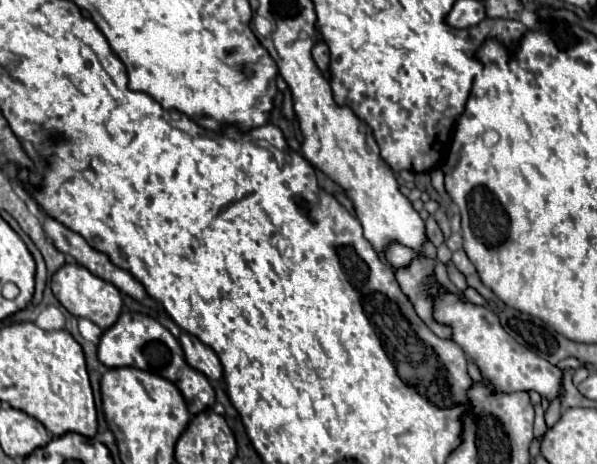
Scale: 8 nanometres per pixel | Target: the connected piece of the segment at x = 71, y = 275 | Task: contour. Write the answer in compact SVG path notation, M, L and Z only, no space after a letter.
M67 263L65 267L61 267L55 275L53 275L53 281L51 281L51 289L53 289L53 295L59 299L59 303L75 317L85 317L89 321L93 321L97 327L101 327L103 331L109 329L119 313L121 313L121 307L123 307L123 299L121 299L121 293L119 289L113 285L113 283L107 283L103 281L101 277L93 275L91 271L87 271L85 267L77 265L77 263Z

